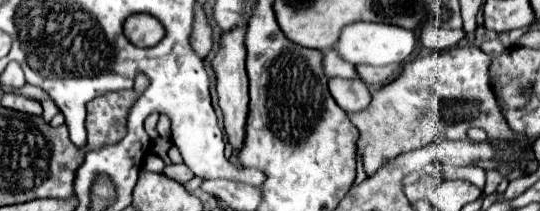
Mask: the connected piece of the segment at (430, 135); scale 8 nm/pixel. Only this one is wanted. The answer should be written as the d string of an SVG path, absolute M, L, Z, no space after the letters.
M459 45L459 47L451 47L447 51L435 51L427 57L407 63L399 79L395 79L387 87L381 87L379 91L373 93L373 101L365 111L349 113L351 123L359 129L357 157L361 157L367 177L373 175L387 161L395 159L401 153L421 149L429 143L437 143L437 141L445 141L445 139L467 139L469 127L485 129L489 139L497 139L497 141L505 141L505 143L515 141L513 129L509 129L509 125L505 121L501 121L501 111L495 103L493 89L489 87L489 71L487 71L489 63L491 63L491 57L485 55L475 45L463 45L463 47Z

